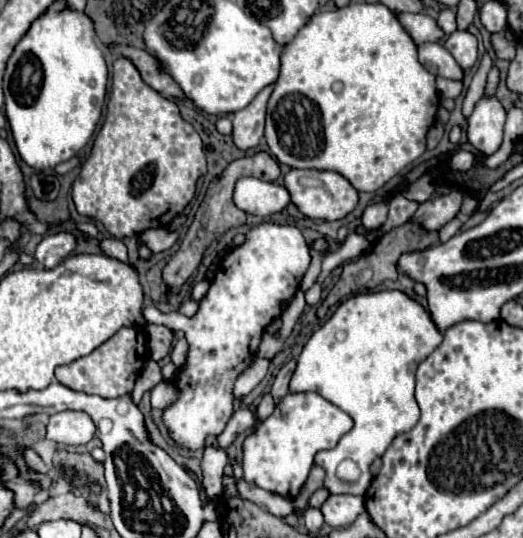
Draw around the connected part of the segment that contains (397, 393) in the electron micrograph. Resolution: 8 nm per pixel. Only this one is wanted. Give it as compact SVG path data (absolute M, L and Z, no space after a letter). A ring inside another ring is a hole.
M381 290L381 292L373 292L373 294L357 294L349 300L345 300L335 310L335 314L309 338L309 342L305 344L305 348L297 360L297 372L291 378L289 390L291 392L301 392L301 390L319 392L325 400L329 400L331 404L345 410L355 422L353 430L349 434L345 434L345 438L341 438L337 448L323 450L321 454L317 454L315 464L325 468L325 472L327 472L325 486L331 490L331 494L363 496L371 484L371 474L369 474L371 462L377 456L385 454L387 446L391 444L391 440L397 434L407 432L417 424L421 410L415 400L415 370L441 344L441 340L443 340L443 332L435 326L429 310L423 308L415 298L407 296L401 290ZM345 458L357 462L357 466L361 468L361 476L353 484L339 480L335 474L337 466Z

